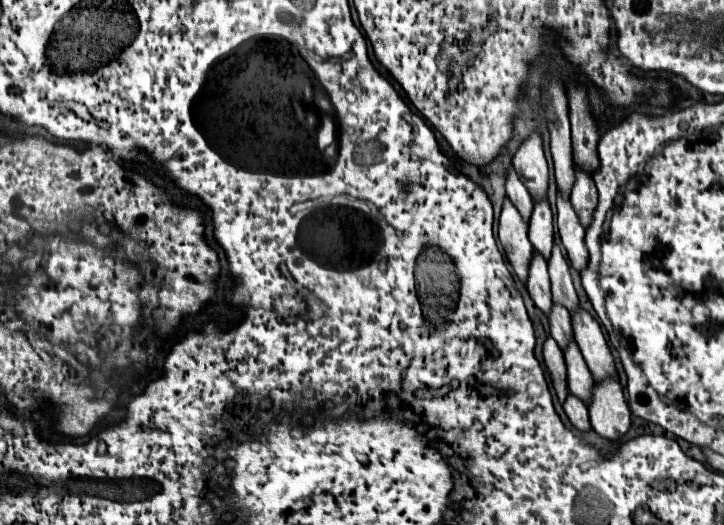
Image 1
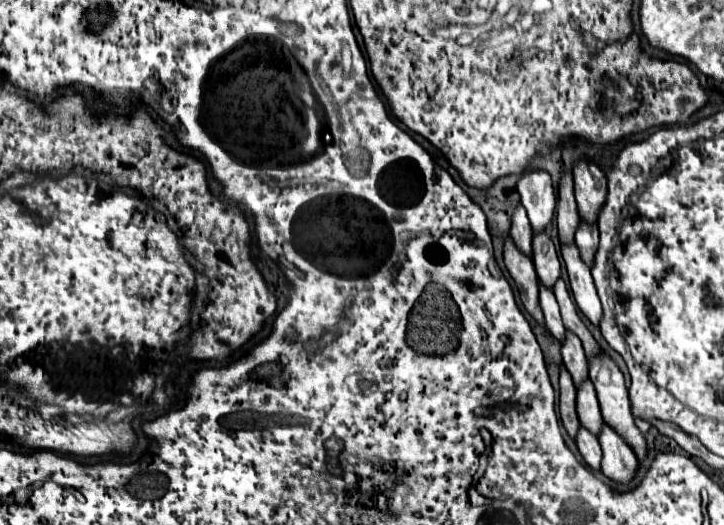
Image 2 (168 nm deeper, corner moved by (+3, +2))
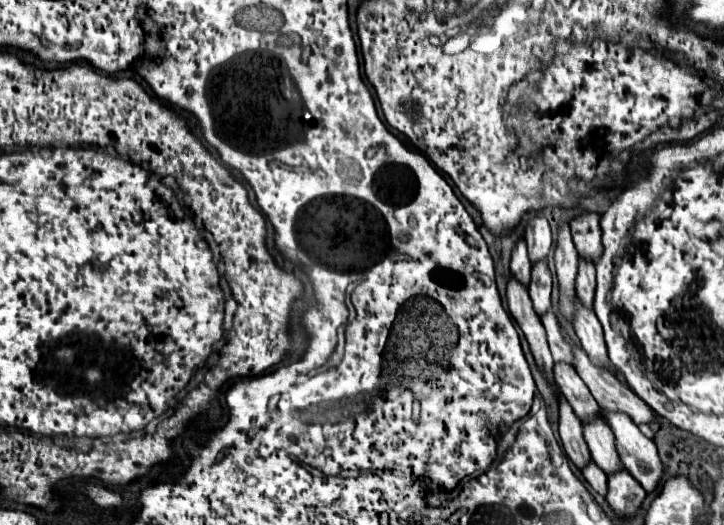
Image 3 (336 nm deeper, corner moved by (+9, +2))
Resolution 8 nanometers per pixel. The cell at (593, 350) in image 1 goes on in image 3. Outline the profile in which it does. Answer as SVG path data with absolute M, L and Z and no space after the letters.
M606 410L602 412L610 420L610 428L616 436L616 448L624 468L630 474L634 474L634 478L638 478L640 486L648 494L652 494L664 476L664 464L658 456L656 444L650 438L646 438L638 430L638 426L630 422L630 418L626 418L626 414Z

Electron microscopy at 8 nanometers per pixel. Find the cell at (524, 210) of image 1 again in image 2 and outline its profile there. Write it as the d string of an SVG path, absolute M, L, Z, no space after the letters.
M516 206L512 212L512 228L510 228L510 236L514 238L516 246L524 252L524 254L532 254L532 226L528 222L526 210L524 206Z

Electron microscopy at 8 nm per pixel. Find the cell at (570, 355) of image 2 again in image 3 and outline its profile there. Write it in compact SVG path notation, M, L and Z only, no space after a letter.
M558 362L554 366L554 378L556 378L556 384L558 384L560 392L564 394L564 398L572 406L574 414L582 422L592 422L598 416L600 406L596 404L594 396L590 394L588 386L582 382L578 372L572 366L566 366L564 362Z

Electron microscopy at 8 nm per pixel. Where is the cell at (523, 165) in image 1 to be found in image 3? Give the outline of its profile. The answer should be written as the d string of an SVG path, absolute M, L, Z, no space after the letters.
M544 216L532 218L526 226L524 240L526 240L526 246L528 246L530 264L546 262L546 256L548 256L550 246L552 246L552 234L550 234L548 220Z

